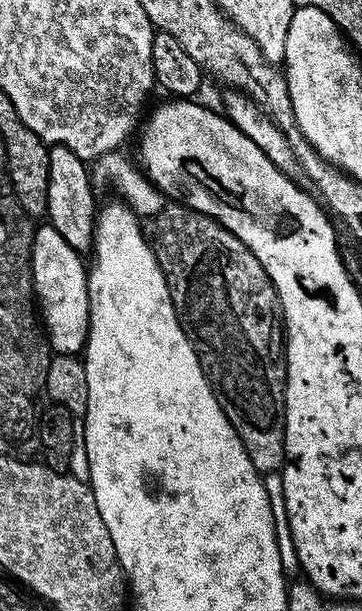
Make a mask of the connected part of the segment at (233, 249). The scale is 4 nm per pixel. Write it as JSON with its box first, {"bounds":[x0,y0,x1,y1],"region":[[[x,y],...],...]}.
{"bounds":[154,204,288,476],"region":[[[168,204],[165,205],[162,213],[156,215],[154,225],[156,225],[156,238],[154,237],[156,259],[162,268],[162,276],[166,276],[170,300],[176,309],[176,315],[180,321],[180,326],[186,332],[186,336],[192,341],[192,346],[196,350],[198,360],[204,369],[206,380],[211,384],[212,391],[216,393],[216,399],[222,408],[222,412],[226,412],[230,424],[238,432],[238,436],[244,445],[246,456],[250,456],[250,464],[254,464],[254,468],[259,470],[261,475],[271,476],[283,467],[284,445],[286,444],[284,389],[288,383],[288,363],[286,361],[284,320],[280,309],[280,297],[278,296],[278,292],[274,288],[274,284],[270,280],[266,268],[262,268],[258,256],[254,256],[254,252],[250,252],[250,248],[246,248],[246,244],[242,244],[242,240],[238,240],[238,236],[234,236],[234,232],[230,232],[222,223],[216,222],[210,216],[206,216],[197,210],[190,209],[187,204]]]}

